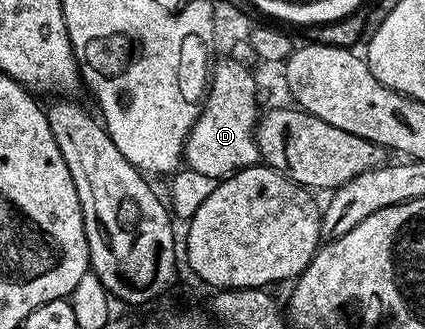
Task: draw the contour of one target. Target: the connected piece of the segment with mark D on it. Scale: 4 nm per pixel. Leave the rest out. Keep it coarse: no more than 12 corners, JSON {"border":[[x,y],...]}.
{"border":[[213,62],[185,164],[221,179],[259,164],[258,81]]}

